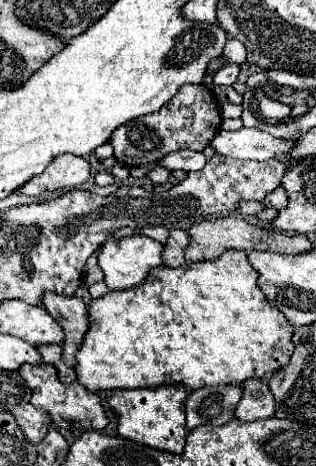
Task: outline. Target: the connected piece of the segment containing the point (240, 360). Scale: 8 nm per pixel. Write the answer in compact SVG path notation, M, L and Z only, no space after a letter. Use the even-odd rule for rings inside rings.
M223 252L219 260L201 260L193 262L187 268L169 268L169 266L159 266L153 268L143 284L129 288L129 290L111 290L103 294L97 300L91 300L87 304L89 310L89 330L85 332L83 344L77 350L77 362L75 362L75 374L77 382L83 384L91 392L99 390L117 390L117 388L153 388L161 384L185 384L189 388L201 388L205 384L217 386L217 384L241 384L247 378L263 378L281 366L287 364L289 356L293 354L293 342L291 342L291 332L293 326L289 320L265 300L265 294L257 286L257 272L249 266L247 254L245 252Z

